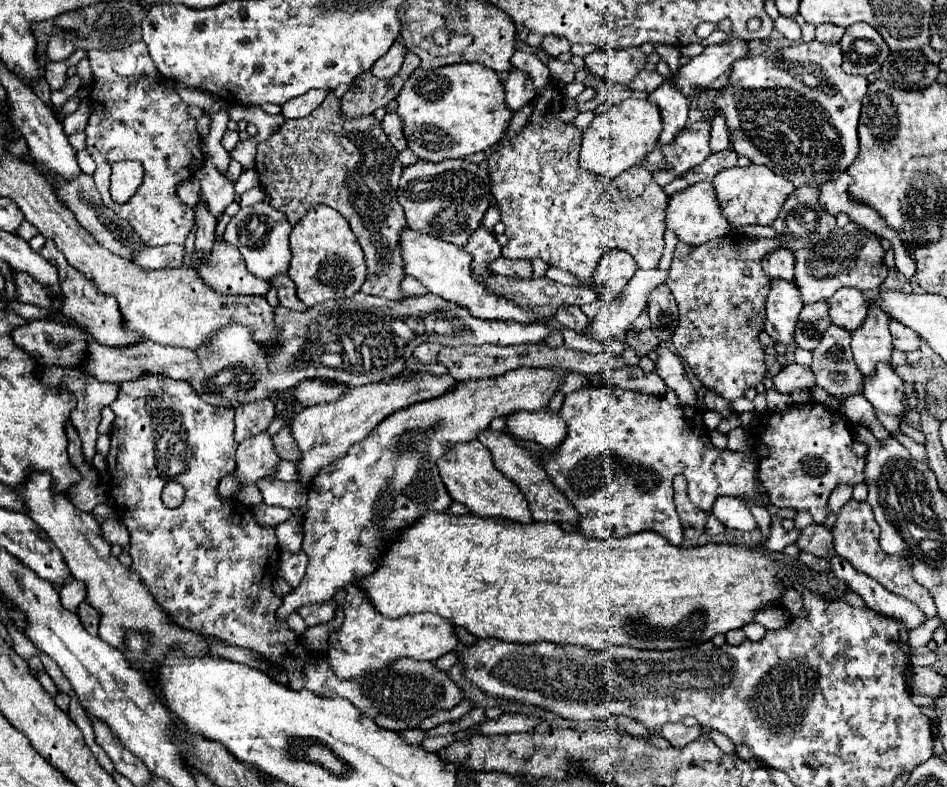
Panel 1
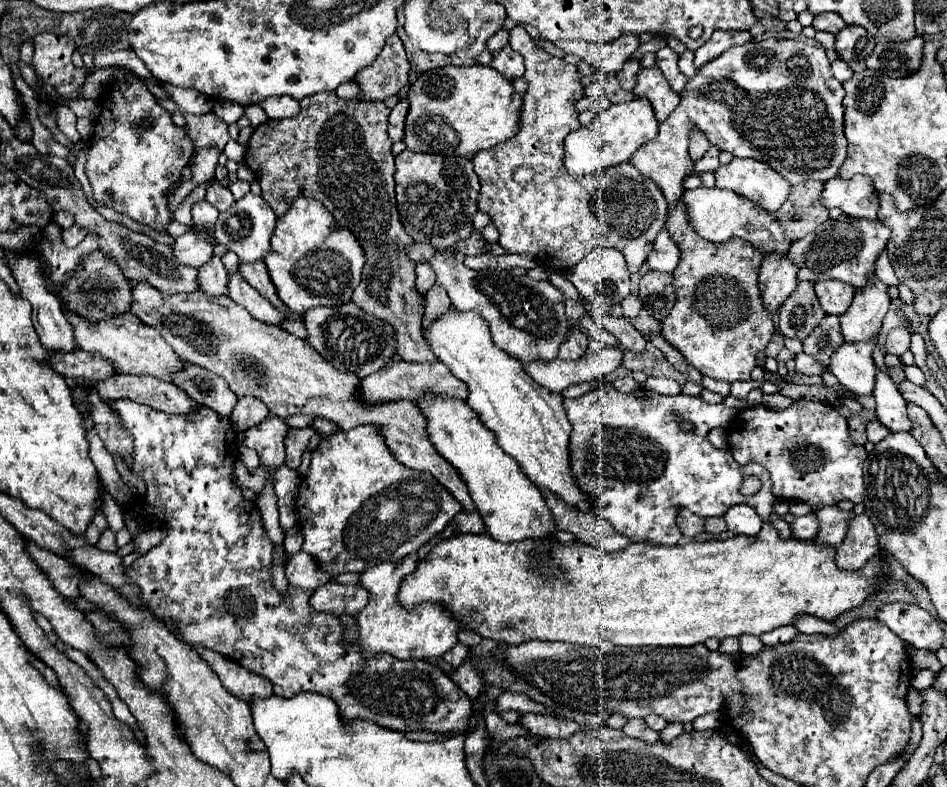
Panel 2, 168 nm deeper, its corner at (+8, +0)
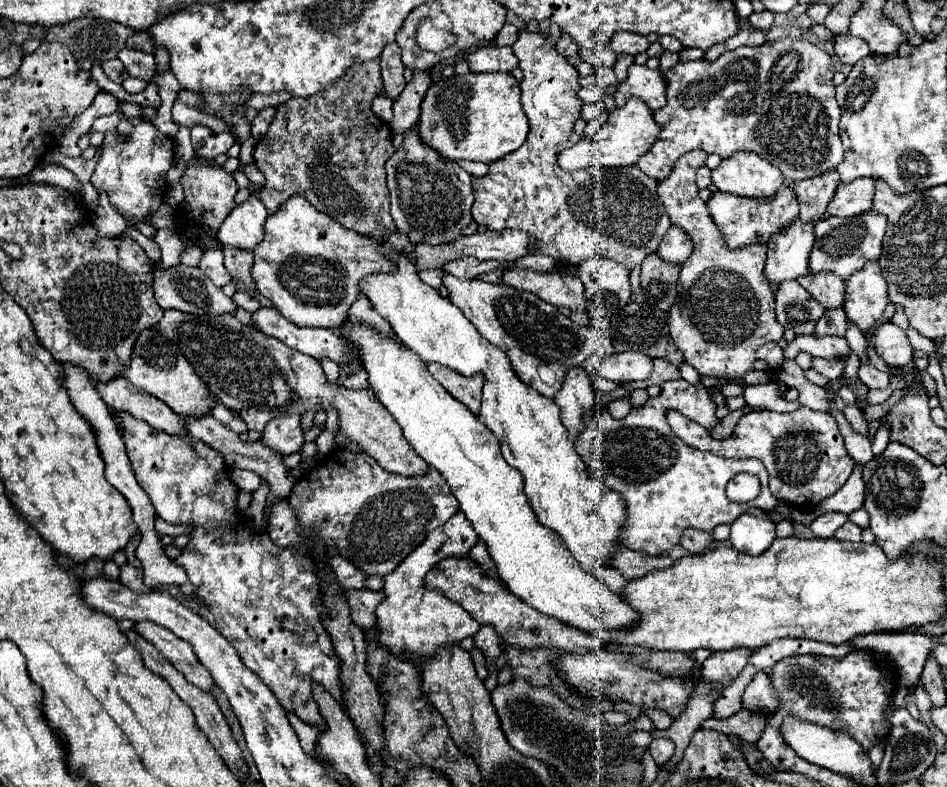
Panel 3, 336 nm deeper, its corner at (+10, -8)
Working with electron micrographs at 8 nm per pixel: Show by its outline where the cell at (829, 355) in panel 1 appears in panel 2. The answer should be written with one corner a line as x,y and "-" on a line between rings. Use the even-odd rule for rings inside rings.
826,314
820,324
816,326
816,330
810,332
810,336
804,340
804,352
808,352
810,356
814,356
816,360
820,360
822,364
830,364
830,354
838,348
838,344
844,338
840,336
840,322
838,316

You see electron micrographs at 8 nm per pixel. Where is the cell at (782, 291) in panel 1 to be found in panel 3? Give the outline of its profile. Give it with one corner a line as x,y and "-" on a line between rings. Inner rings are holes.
798,220
778,236
768,240
768,260
764,276
770,284
798,280
808,272
808,254
814,244
814,228
802,228

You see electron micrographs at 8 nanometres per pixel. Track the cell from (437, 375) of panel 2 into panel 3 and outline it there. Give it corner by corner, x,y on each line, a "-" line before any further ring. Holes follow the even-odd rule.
428,364
428,372
438,378
438,382
462,404
466,404
474,414
480,410
480,396
482,396
482,376
464,378
458,376
458,372
452,372
450,368
442,364

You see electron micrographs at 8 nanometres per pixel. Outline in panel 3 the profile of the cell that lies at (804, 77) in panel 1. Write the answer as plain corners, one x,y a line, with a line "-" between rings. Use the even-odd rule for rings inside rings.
782,38
764,42
758,48
736,48
722,54
712,64
704,58
676,64
674,70
664,76
668,86
668,102
654,114
654,120
662,126
662,132
654,146
640,156
636,164
646,176
652,176
658,182
670,176
674,162
682,154
696,148
708,154
718,154
720,158
730,158
736,152
754,152
780,168
784,184
820,176
834,170
844,160
844,148
838,136
840,106
834,98
832,84
834,64
828,52
808,40

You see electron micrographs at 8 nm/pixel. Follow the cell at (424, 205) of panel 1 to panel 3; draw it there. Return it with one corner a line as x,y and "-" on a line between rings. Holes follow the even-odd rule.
416,130
404,134
402,148
386,162
390,214
396,228
414,244
446,244
458,240
462,230
472,222
472,174
458,162
450,162
430,146
418,140

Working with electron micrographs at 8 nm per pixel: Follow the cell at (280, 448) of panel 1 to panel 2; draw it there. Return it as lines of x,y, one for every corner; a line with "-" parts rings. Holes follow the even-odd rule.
292,428
286,436
286,466
296,470
300,468
300,458
302,458
302,452
306,450
308,446
308,440
312,438
312,428

